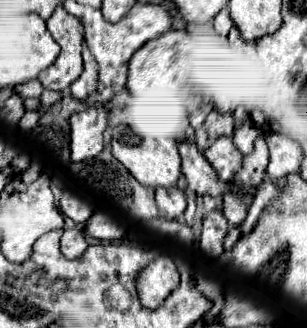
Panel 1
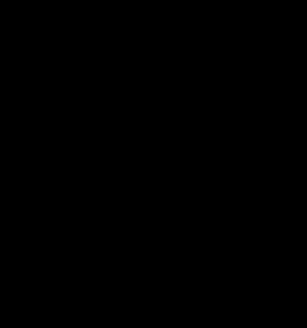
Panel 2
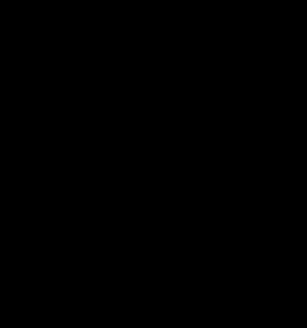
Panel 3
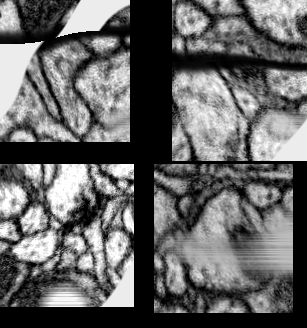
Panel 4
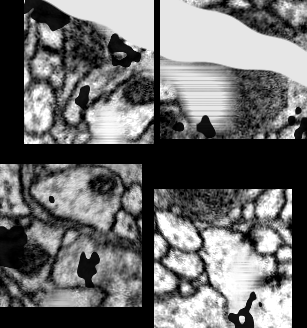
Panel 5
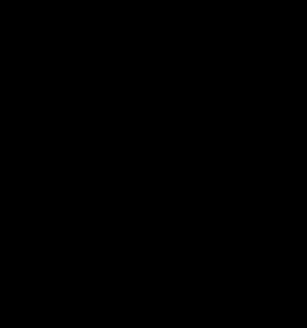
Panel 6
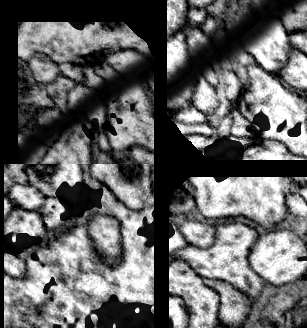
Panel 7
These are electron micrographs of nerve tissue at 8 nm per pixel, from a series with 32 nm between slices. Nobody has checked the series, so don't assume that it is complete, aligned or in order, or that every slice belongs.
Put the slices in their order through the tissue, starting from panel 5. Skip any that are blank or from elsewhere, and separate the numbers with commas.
5, 7, 1, 4

